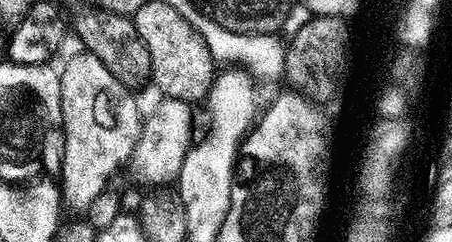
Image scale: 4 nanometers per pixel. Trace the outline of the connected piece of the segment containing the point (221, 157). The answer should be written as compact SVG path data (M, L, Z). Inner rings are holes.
M230 70L216 82L209 83L209 91L204 103L210 109L210 131L199 146L194 146L182 158L182 167L178 170L178 202L182 218L188 224L201 220L204 212L212 212L219 205L225 207L230 185L234 183L234 167L240 153L242 139L255 125L254 86L255 79L245 71Z

